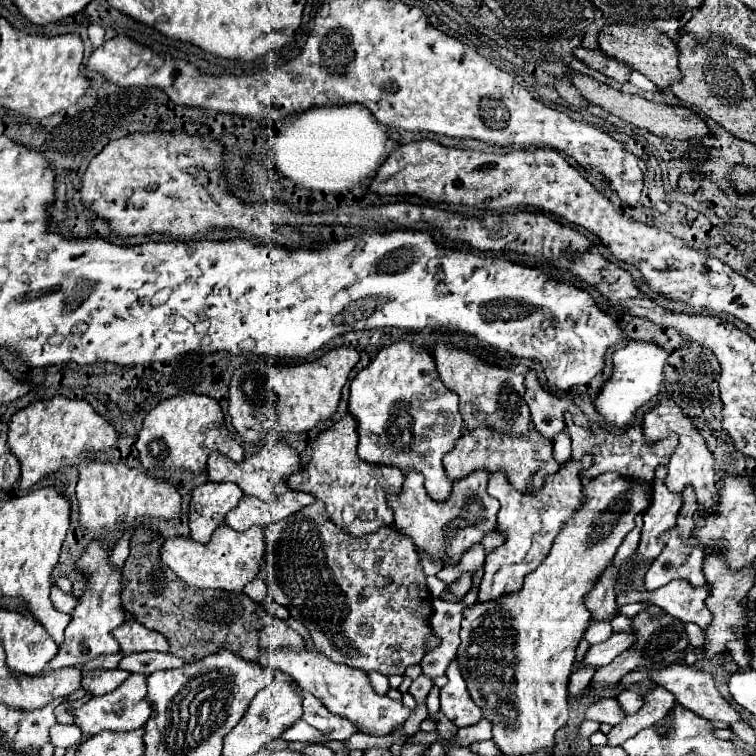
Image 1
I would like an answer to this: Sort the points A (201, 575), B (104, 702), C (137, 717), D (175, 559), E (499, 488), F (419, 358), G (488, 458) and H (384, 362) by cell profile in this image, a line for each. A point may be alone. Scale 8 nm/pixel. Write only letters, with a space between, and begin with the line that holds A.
A D
B C
E
F H
G

